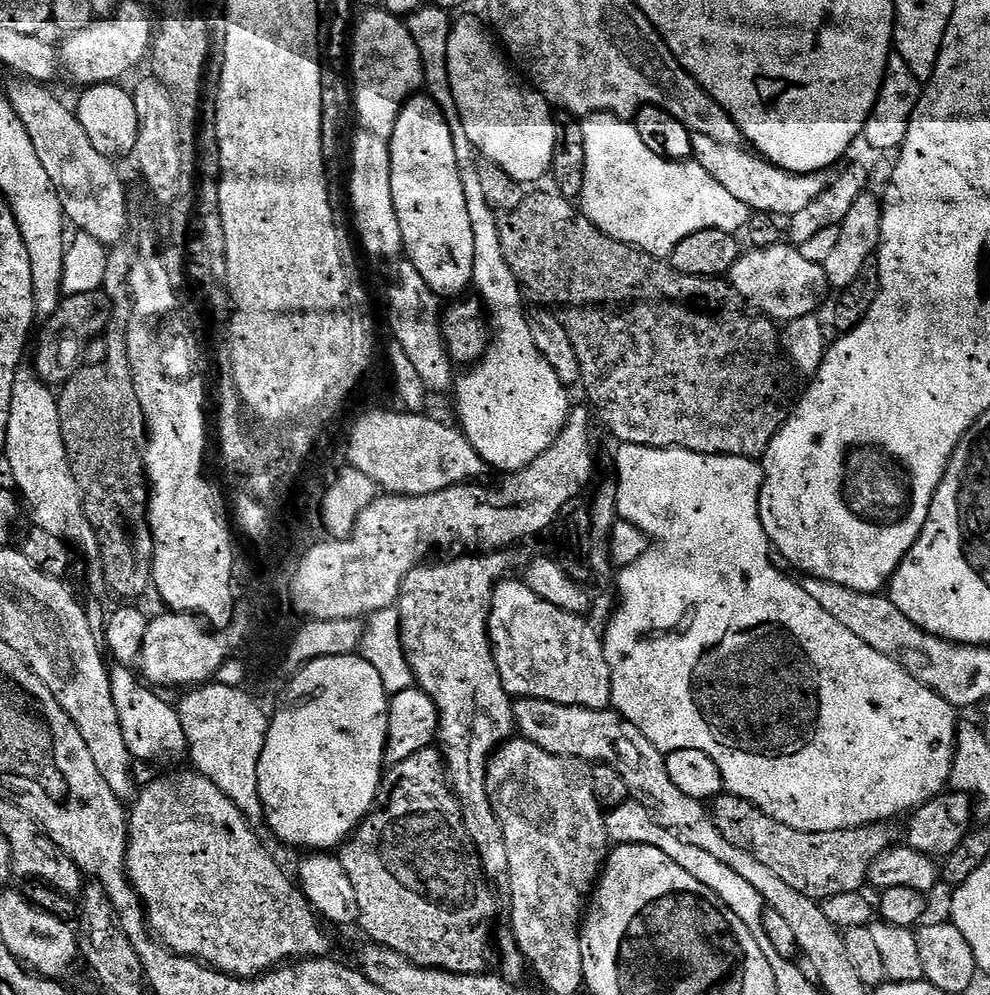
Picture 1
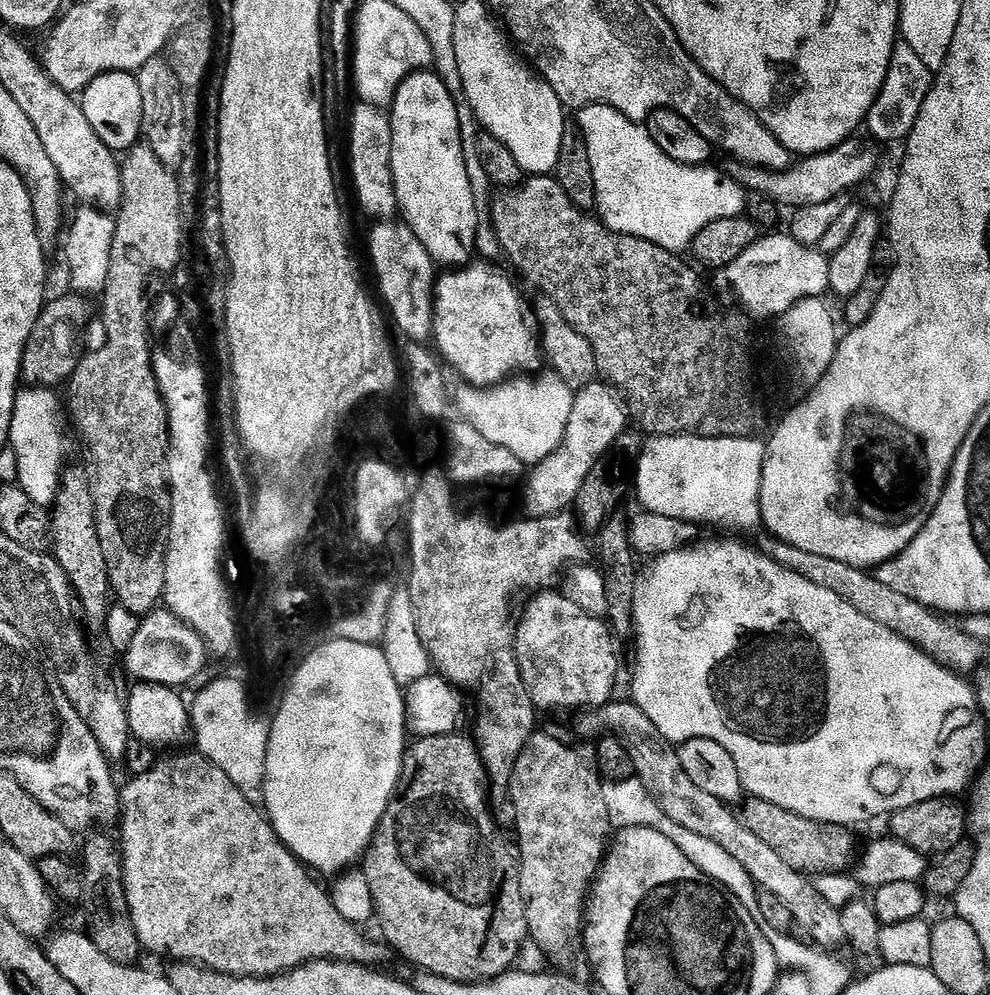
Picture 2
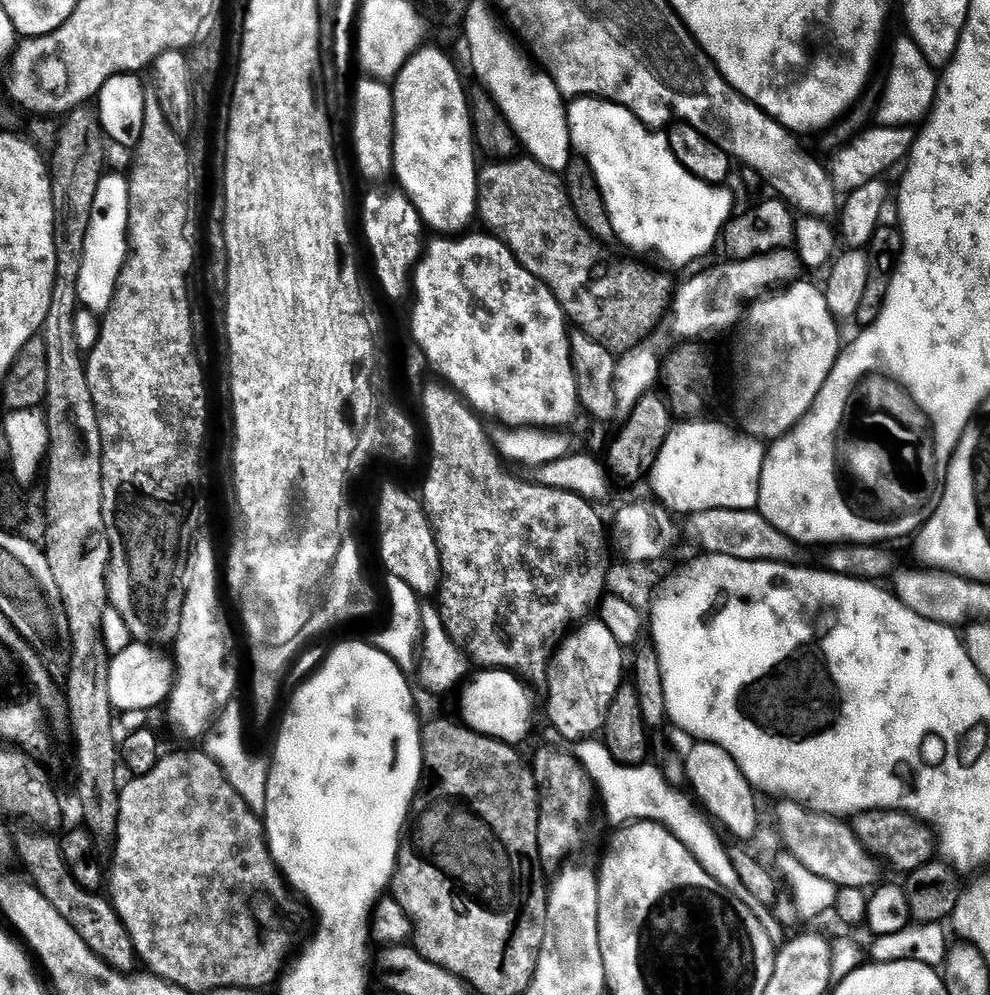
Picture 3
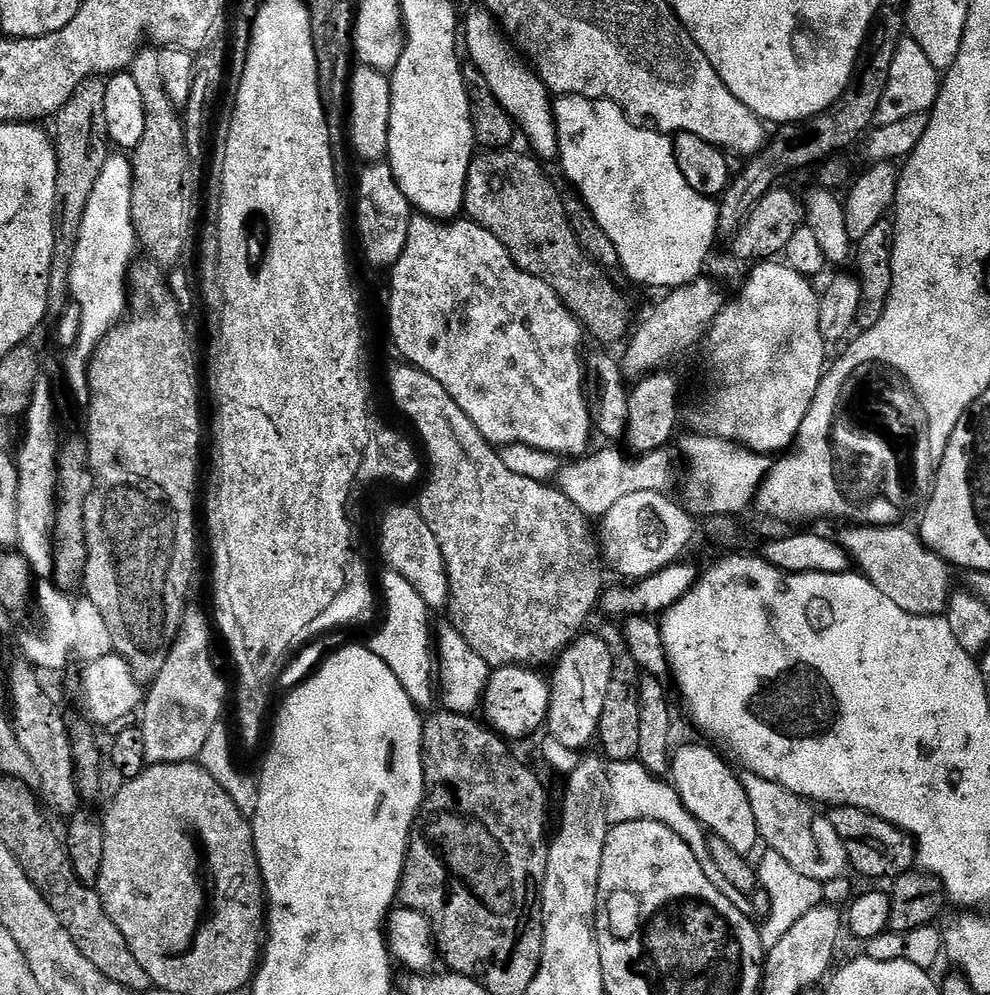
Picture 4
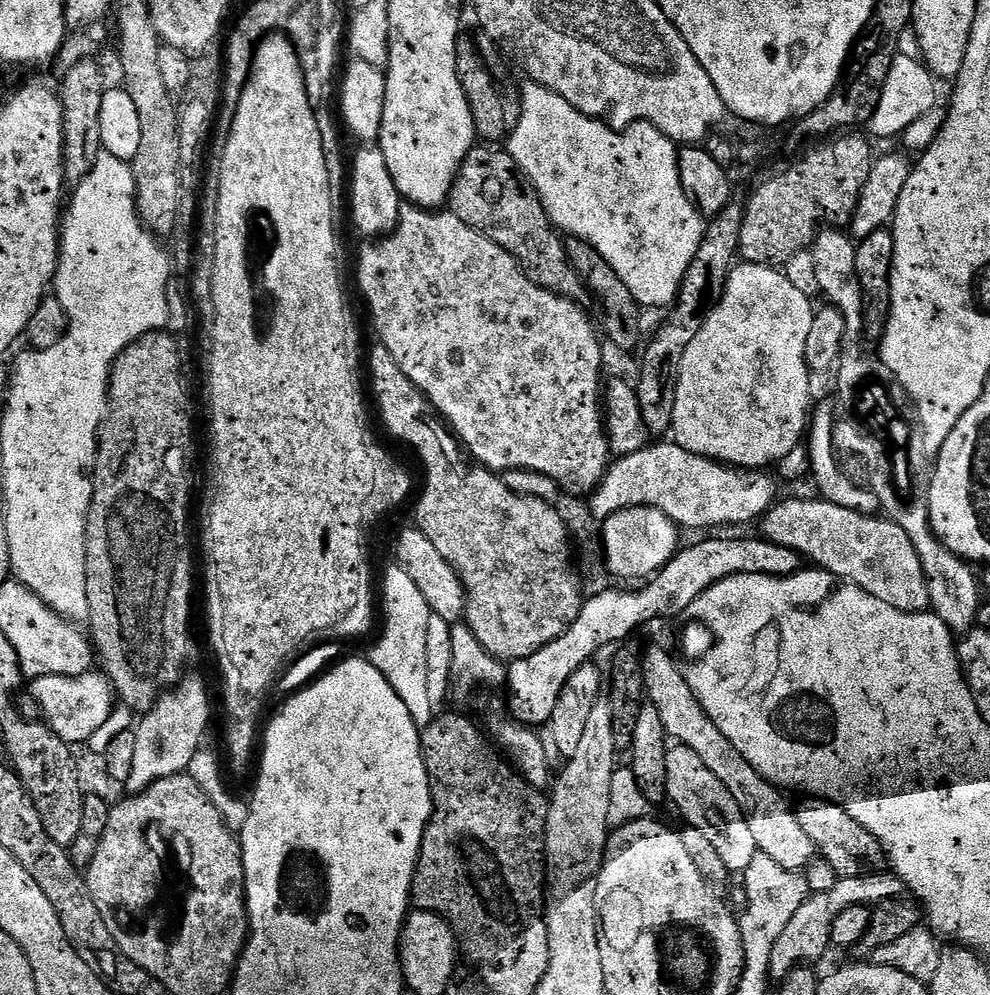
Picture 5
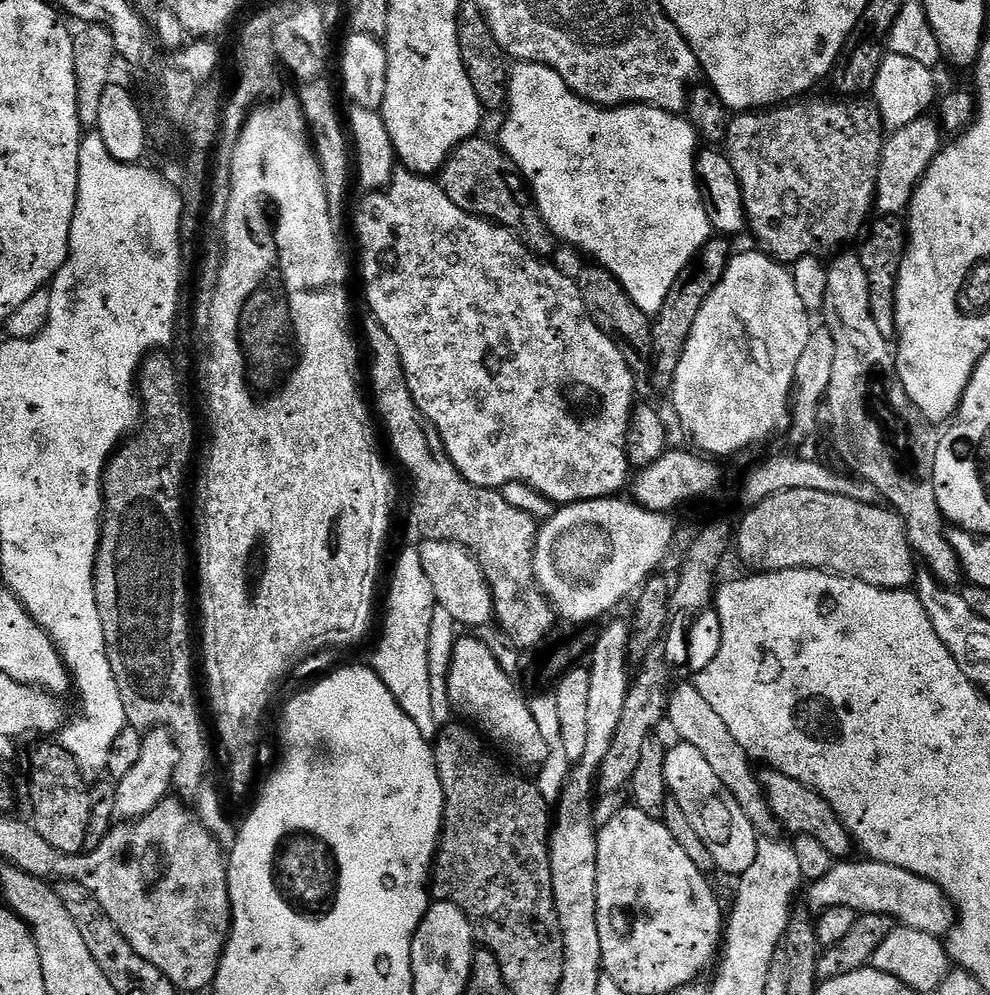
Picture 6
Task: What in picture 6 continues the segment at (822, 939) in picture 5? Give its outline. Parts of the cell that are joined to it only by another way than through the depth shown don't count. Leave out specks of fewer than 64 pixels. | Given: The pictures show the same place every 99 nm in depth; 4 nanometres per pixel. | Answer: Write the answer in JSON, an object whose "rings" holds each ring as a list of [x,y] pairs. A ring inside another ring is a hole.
{"rings":[[[867,858],[856,859],[836,862],[828,875],[811,881],[808,900],[814,907],[819,910],[849,908],[857,914],[873,912],[889,916],[897,925],[941,938],[947,937],[957,927],[958,917],[952,900],[934,882],[918,874],[910,874],[910,870],[902,870],[898,866],[880,864]]]}

